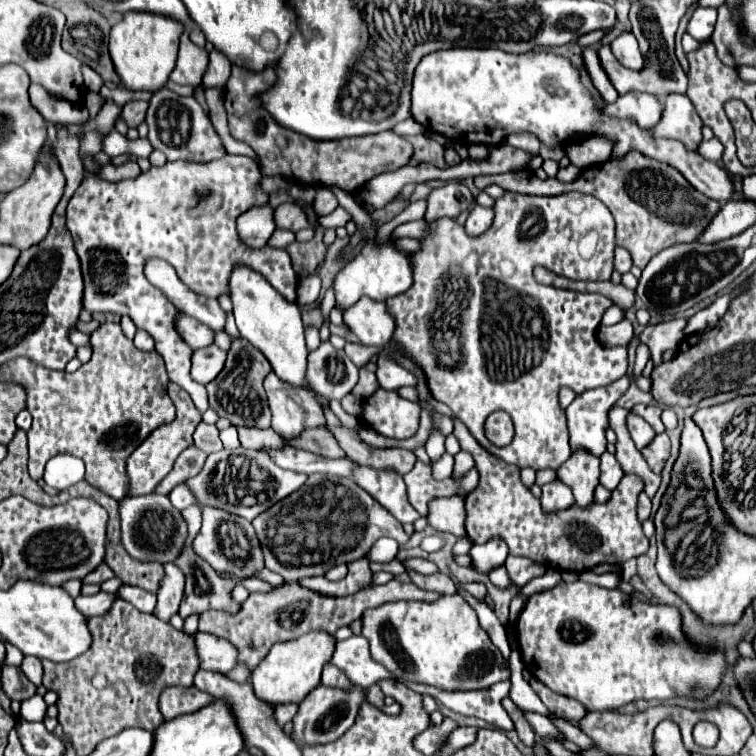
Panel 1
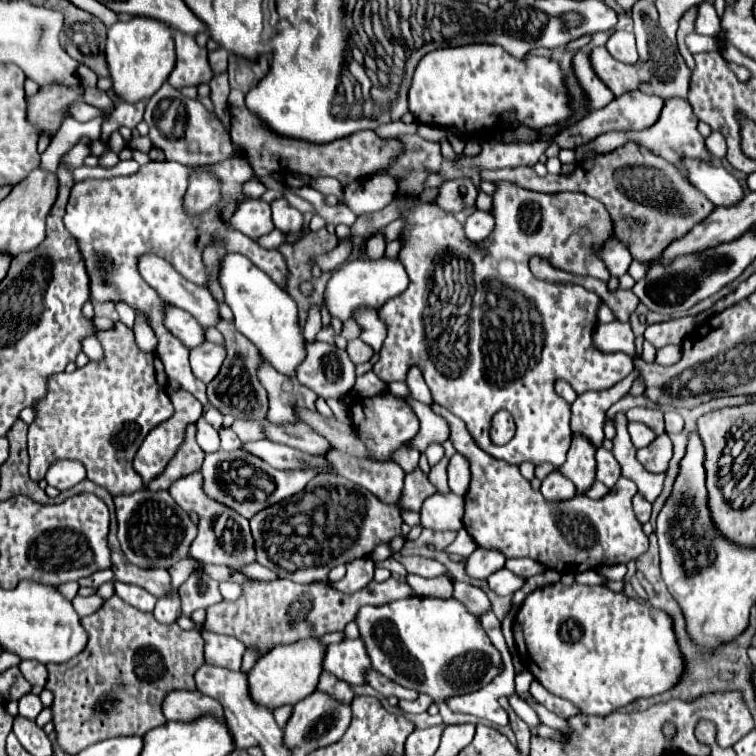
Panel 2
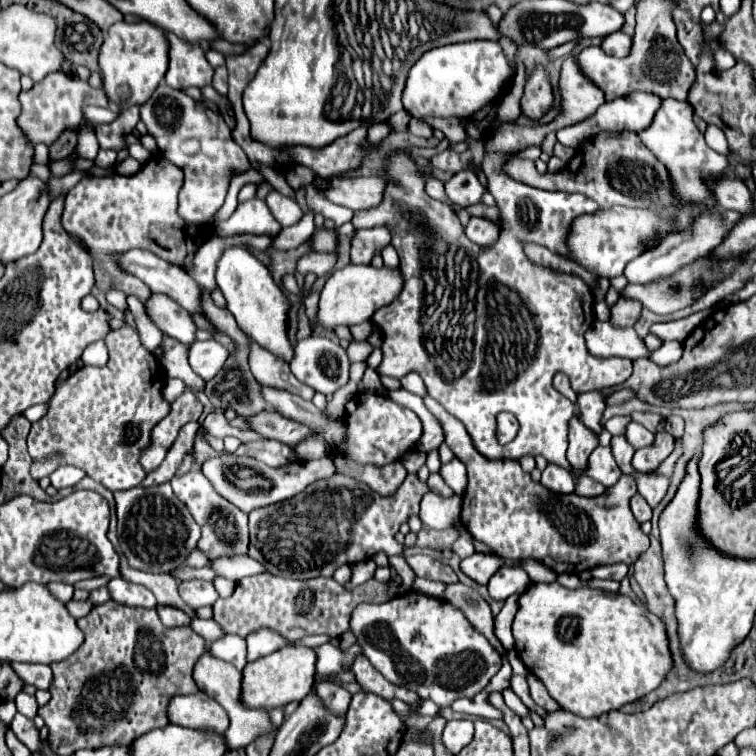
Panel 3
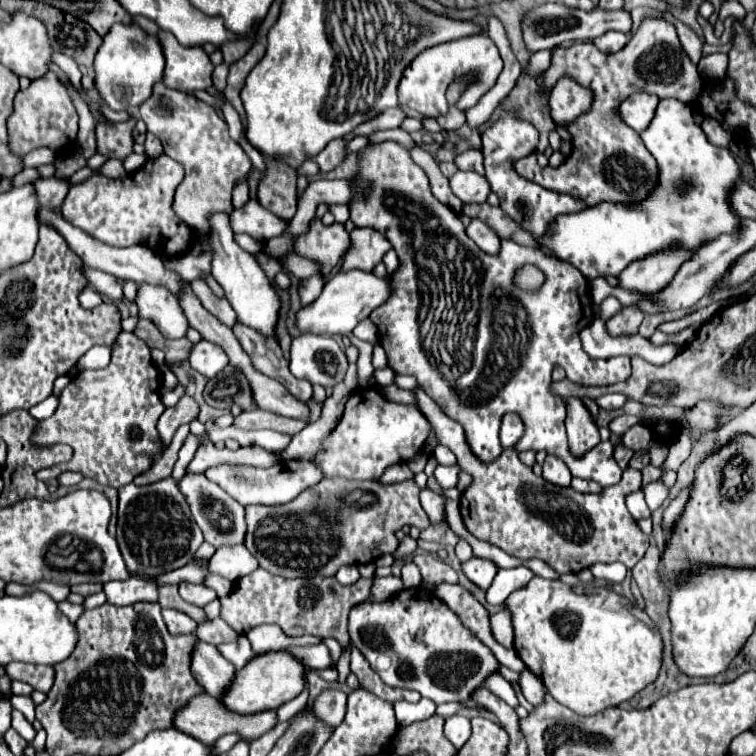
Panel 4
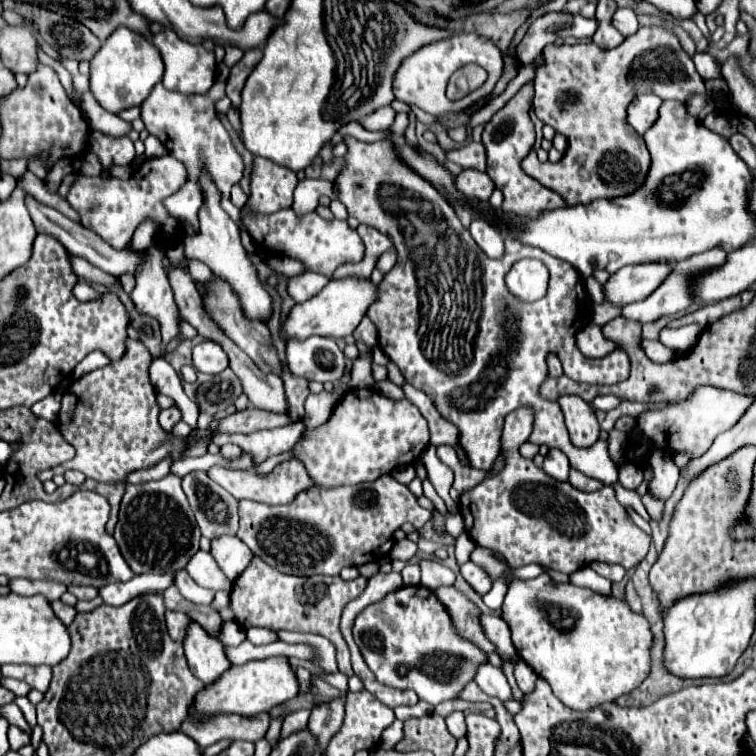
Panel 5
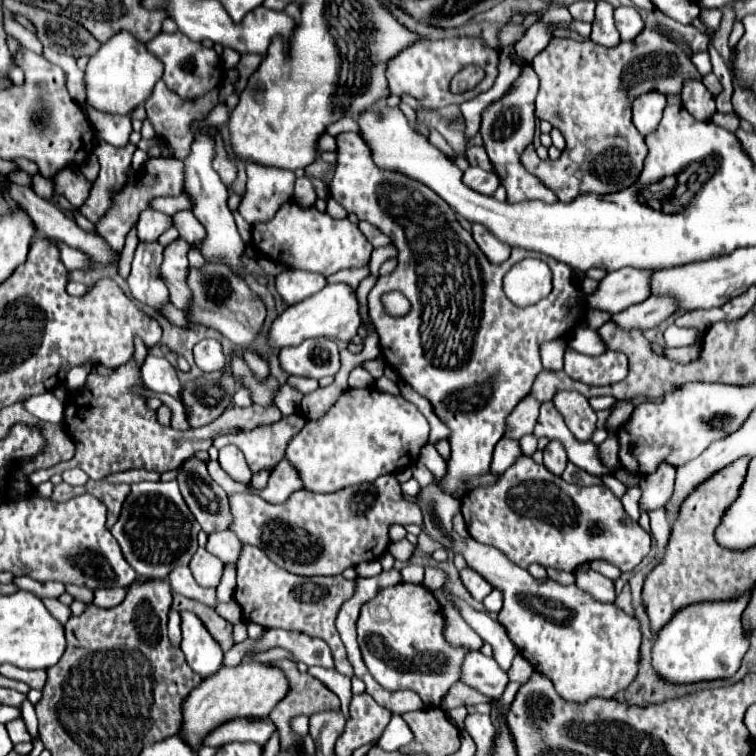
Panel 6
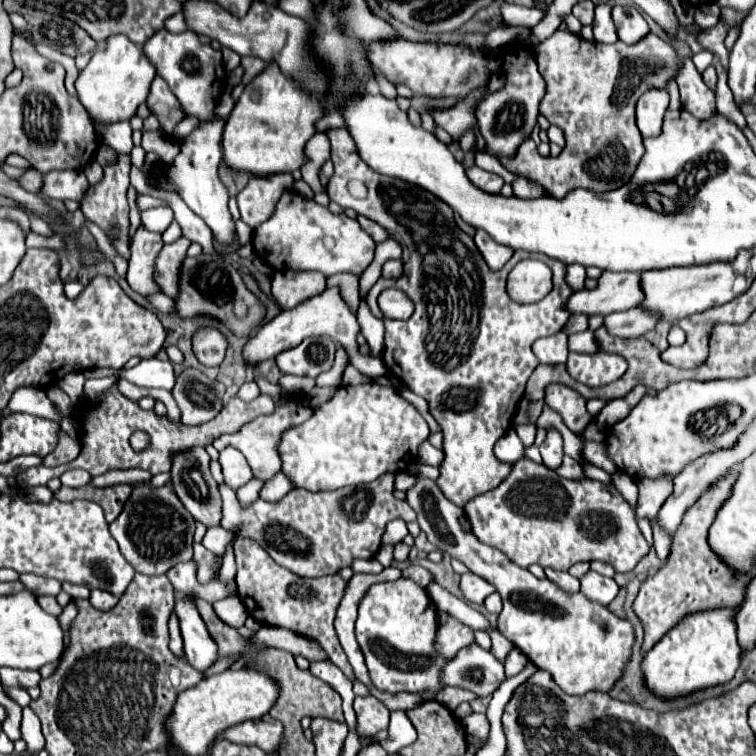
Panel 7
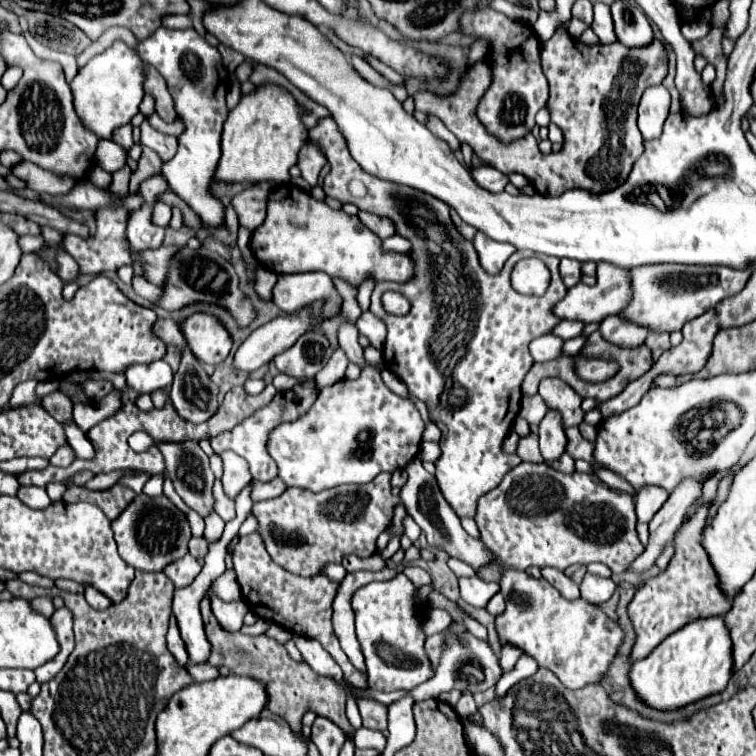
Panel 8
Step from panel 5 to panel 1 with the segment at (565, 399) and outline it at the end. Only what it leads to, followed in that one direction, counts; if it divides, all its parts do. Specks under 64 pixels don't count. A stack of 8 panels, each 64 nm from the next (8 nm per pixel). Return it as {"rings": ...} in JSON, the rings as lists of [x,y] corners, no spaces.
{"rings":[[[576,452],[572,454],[556,472],[558,478],[572,488],[576,506],[588,508],[588,504],[594,504],[594,490],[598,486],[598,458],[588,452]]]}

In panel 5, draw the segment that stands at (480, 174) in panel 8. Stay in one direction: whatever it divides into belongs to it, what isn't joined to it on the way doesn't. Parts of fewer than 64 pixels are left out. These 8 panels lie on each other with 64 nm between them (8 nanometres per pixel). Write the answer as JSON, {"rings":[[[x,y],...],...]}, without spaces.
{"rings":[[[462,170],[456,176],[456,188],[460,188],[460,192],[464,192],[464,196],[468,196],[468,200],[488,202],[490,194],[494,190],[494,182],[488,178],[486,172]]]}

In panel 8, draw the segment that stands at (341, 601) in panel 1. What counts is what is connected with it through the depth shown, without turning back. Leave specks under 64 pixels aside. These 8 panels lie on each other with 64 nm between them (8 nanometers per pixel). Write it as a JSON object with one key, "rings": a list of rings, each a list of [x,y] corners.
{"rings":[[[256,532],[242,536],[238,540],[238,544],[234,546],[234,570],[236,570],[242,598],[246,600],[252,614],[256,614],[258,618],[264,618],[268,622],[272,620],[274,624],[278,624],[278,626],[282,626],[298,636],[318,640],[324,646],[324,650],[338,662],[338,666],[344,672],[344,678],[352,686],[366,686],[368,684],[366,674],[358,672],[352,666],[352,662],[342,652],[340,642],[332,630],[332,622],[330,622],[332,602],[336,598],[336,590],[338,590],[340,582],[334,582],[328,576],[302,578],[302,576],[296,576],[296,574],[280,568],[278,564],[272,562],[270,554],[264,548],[264,542],[260,540],[260,534],[256,534]]]}

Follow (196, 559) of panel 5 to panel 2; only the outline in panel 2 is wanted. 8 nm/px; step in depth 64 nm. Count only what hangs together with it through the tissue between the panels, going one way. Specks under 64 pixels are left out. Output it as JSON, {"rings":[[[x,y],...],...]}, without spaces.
{"rings":[[[222,582],[220,584],[220,590],[222,590],[224,600],[238,600],[242,596],[240,584],[234,584],[234,582]]]}

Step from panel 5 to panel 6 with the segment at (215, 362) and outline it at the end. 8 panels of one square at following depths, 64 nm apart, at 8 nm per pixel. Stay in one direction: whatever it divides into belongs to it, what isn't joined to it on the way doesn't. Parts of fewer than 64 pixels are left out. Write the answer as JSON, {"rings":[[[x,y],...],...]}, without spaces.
{"rings":[[[202,340],[194,346],[194,362],[202,372],[222,372],[226,356],[218,340]]]}

